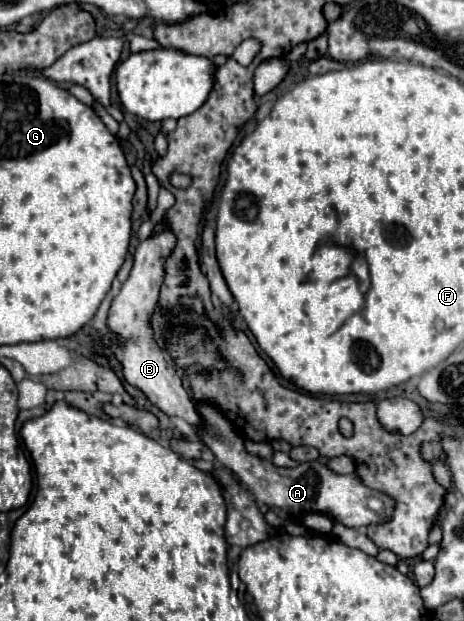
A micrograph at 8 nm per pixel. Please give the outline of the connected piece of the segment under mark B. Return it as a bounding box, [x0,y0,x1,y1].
[108,230,200,426]

